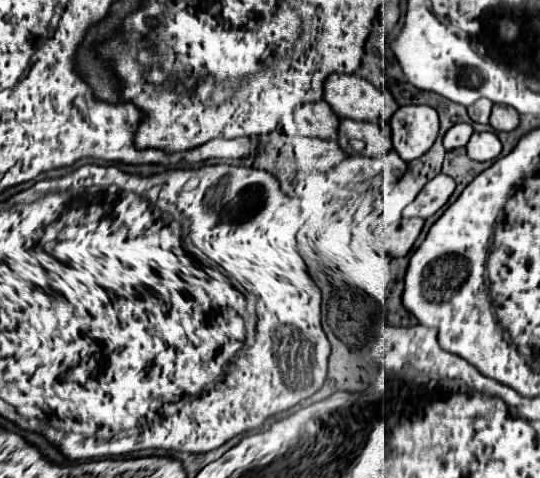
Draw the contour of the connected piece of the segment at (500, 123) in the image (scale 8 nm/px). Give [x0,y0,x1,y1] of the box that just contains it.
[489,104,519,132]

